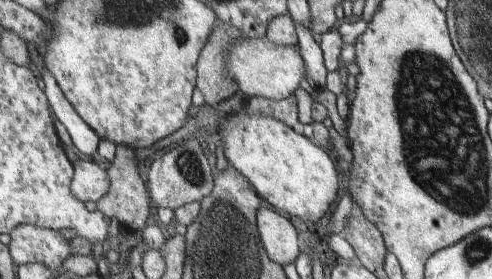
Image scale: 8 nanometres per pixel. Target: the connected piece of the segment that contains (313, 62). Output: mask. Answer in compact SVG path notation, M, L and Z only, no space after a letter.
M298 22L299 48L307 61L307 86L310 91L326 90L328 69L324 65L322 47L316 43L313 31L303 23Z

